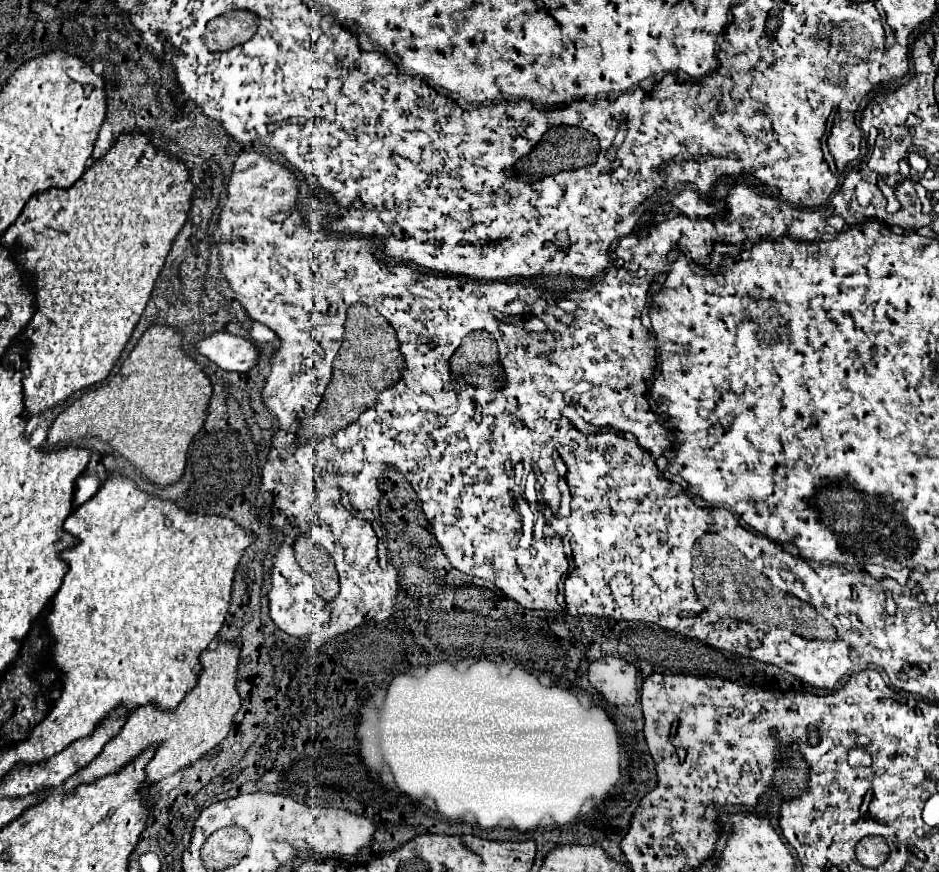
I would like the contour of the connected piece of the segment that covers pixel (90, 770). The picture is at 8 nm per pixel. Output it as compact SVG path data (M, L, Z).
M213 643L209 649L201 653L201 663L203 663L203 671L199 675L197 687L193 687L185 695L185 699L177 705L175 711L163 711L153 703L137 707L133 715L129 715L121 733L103 747L103 753L99 753L99 757L91 761L87 769L77 771L75 777L67 779L63 791L69 795L81 783L89 783L89 781L93 783L95 779L107 773L119 771L123 765L127 765L127 761L133 759L133 755L139 755L149 745L157 747L155 757L147 765L149 783L157 783L163 777L195 763L201 755L205 755L215 745L219 745L227 737L233 717L241 707L241 699L235 687L239 677L237 673L239 647L235 643Z

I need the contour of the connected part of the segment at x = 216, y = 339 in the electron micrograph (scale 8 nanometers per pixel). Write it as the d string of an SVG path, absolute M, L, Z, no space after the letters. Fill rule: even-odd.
M213 333L211 337L199 341L197 349L221 369L237 373L247 373L253 369L261 355L255 343L229 333Z

